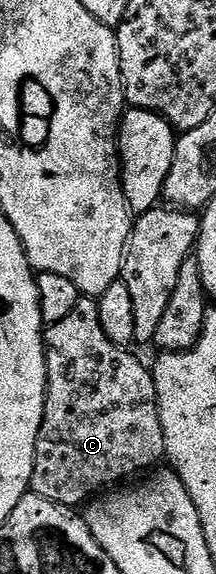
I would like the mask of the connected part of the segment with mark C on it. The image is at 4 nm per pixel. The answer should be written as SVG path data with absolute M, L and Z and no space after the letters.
M80 297L65 318L50 324L45 331L45 350L47 404L35 446L30 490L45 497L45 501L79 509L96 493L130 480L127 479L130 475L158 468L159 458L162 460L167 454L167 446L161 429L155 376L148 364L146 367L137 356L130 355L128 348L113 345L113 341L105 337L98 298Z

